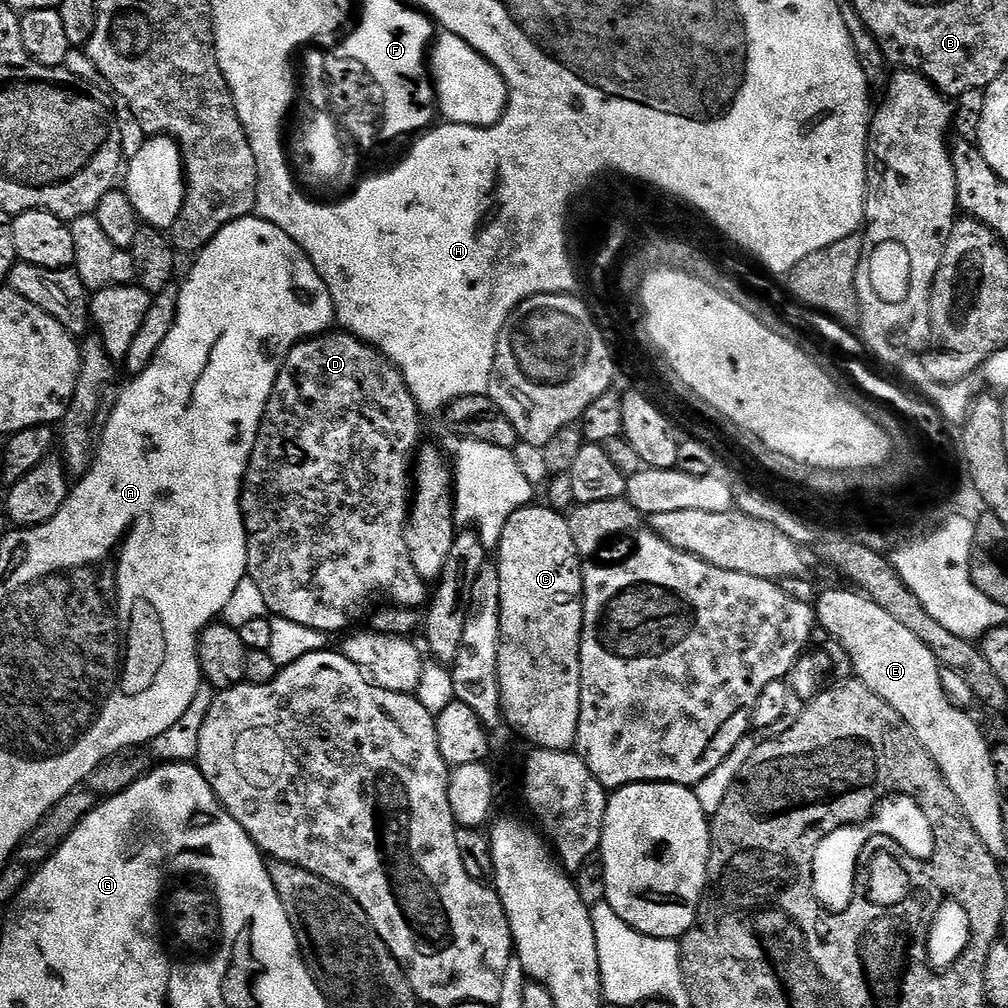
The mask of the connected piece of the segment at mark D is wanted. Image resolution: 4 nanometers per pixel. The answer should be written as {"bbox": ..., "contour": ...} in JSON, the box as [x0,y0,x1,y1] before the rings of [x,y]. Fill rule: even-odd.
{"bbox":[240,330,429,633],"contour":[[[329,330],[319,338],[309,338],[289,350],[272,387],[268,405],[264,407],[258,438],[248,459],[248,469],[244,471],[244,482],[240,485],[240,513],[248,535],[246,576],[262,590],[262,598],[268,602],[268,612],[273,617],[289,620],[298,626],[306,626],[315,632],[343,633],[345,631],[343,628],[351,620],[360,620],[367,614],[376,592],[388,600],[393,600],[396,603],[393,605],[404,610],[417,610],[416,608],[420,607],[423,609],[429,603],[429,589],[424,589],[427,588],[425,581],[421,580],[420,575],[414,570],[414,562],[410,562],[406,535],[410,511],[410,469],[414,464],[414,453],[421,443],[420,419],[422,419],[420,408],[410,394],[400,371],[377,348],[364,343],[363,340],[357,340],[352,333]],[[372,508],[376,508],[376,525],[373,528]]]}

